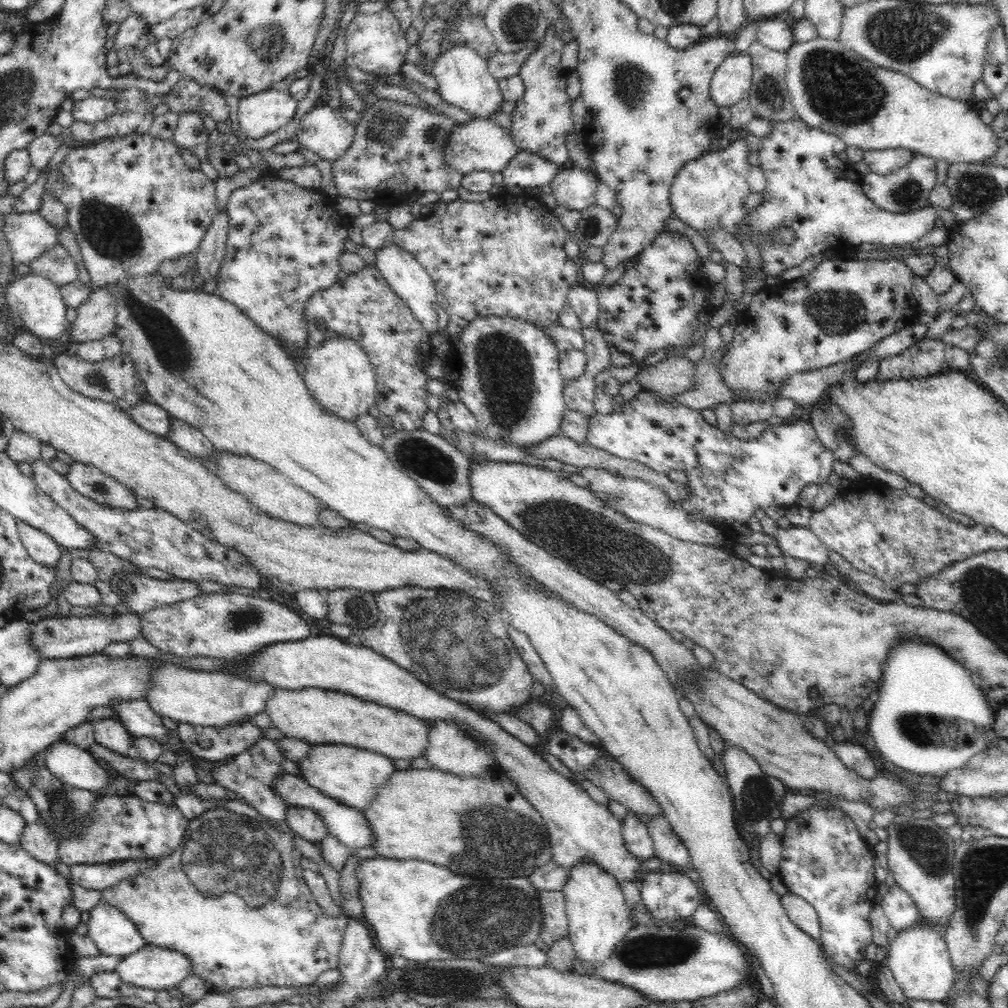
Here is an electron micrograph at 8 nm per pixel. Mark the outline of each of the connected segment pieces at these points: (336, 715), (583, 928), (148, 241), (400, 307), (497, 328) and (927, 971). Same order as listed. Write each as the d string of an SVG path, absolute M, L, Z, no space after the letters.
M276 687L268 696L263 712L284 736L304 740L308 744L344 744L374 751L392 760L403 758L409 761L423 756L428 748L429 722L332 689Z
M588 859L567 869L568 878L562 887L568 922L569 940L580 962L600 963L608 960L616 944L624 941L633 927L629 908L624 901L620 884L604 867Z
M148 133L105 137L72 147L49 172L43 194L57 198L67 209L67 225L80 246L94 288L122 277L157 273L160 264L187 255L200 244L217 213L215 180L188 167L178 148L173 140L160 140Z
M367 265L360 272L350 273L345 279L338 280L330 288L315 292L304 305L303 319L306 327L307 346L312 349L322 340L328 338L349 338L357 342L368 355L368 360L374 369L377 393L375 407L388 418L392 419L392 427L396 431L411 431L422 429L422 418L429 410L426 405L428 380L425 364L434 356L430 334L424 325L414 317L412 309L400 299L388 281L380 275L376 266Z
M479 316L462 330L458 338L450 337L447 382L458 391L459 400L476 417L477 427L473 433L485 440L505 442L522 450L534 448L542 440L558 434L563 412L567 409L562 394L566 380L559 371L560 352L555 342L543 333L542 326L509 316Z
M920 921L910 928L900 930L888 946L886 967L892 972L896 983L908 1000L947 1002L955 982L955 971L940 927Z

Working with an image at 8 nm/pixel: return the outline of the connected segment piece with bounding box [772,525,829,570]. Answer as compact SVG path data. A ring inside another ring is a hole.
M794 525L786 530L778 528L772 538L783 553L806 560L810 566L818 570L829 569L829 550L810 529Z

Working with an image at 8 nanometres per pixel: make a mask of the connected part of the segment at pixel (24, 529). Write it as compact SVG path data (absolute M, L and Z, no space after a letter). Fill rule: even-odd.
M17 519L16 525L18 526L21 542L27 549L28 555L36 563L56 567L61 555L60 545L51 537L48 537L48 534L25 524L23 520Z

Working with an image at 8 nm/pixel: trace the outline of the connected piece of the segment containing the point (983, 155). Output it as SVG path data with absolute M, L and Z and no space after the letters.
M818 37L809 40L809 42L795 42L795 44L787 51L785 81L789 99L792 101L798 118L801 119L809 128L818 128L822 132L840 137L847 146L860 148L865 151L884 150L887 148L912 149L913 151L918 151L918 154L922 154L934 160L944 159L950 164L986 164L985 160L994 154L994 151L998 146L998 139L996 139L996 135L994 135L994 132L990 130L990 126L986 126L986 124L979 119L977 111L974 109L972 104L967 103L966 101L953 99L949 96L942 96L934 92L930 92L905 74L875 66L872 62L866 60L866 58L857 56L853 51L850 51L848 48L842 46L839 39L825 39Z

